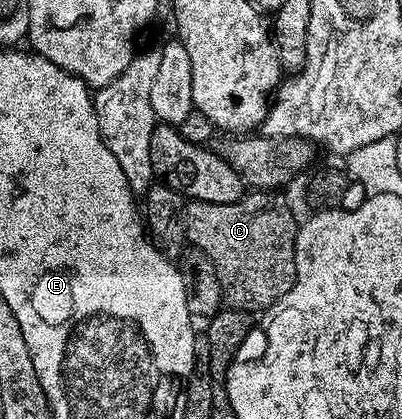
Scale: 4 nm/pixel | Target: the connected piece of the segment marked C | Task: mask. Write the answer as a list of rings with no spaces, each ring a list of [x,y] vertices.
[[[254,189],[240,201],[216,205],[212,201],[185,204],[186,237],[189,246],[204,249],[216,265],[223,300],[233,310],[265,312],[296,281],[294,246],[300,226],[286,199],[274,189]]]

